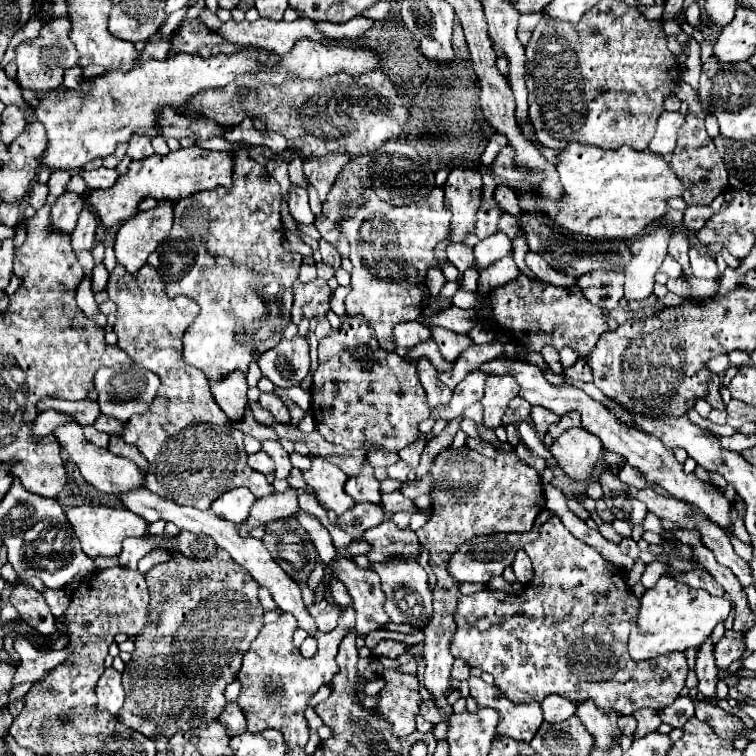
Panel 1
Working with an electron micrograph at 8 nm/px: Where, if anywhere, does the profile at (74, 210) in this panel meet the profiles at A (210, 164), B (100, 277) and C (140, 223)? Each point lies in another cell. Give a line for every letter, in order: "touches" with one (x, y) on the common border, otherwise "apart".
A: touches (83, 200)
B: apart
C: apart

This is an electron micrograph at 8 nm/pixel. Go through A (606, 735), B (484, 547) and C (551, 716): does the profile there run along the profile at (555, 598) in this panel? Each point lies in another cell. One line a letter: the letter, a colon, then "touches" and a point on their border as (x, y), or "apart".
A: touches (596, 705)
B: touches (533, 540)
C: touches (559, 695)

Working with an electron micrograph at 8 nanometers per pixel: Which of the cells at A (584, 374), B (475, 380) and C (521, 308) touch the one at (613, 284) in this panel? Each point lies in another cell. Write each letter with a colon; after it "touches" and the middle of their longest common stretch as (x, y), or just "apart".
A: apart
B: apart
C: touches (586, 297)

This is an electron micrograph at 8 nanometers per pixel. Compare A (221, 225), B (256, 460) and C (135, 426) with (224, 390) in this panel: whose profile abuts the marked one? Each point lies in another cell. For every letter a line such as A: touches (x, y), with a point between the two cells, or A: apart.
A: touches (227, 374)
B: apart
C: touches (217, 402)

